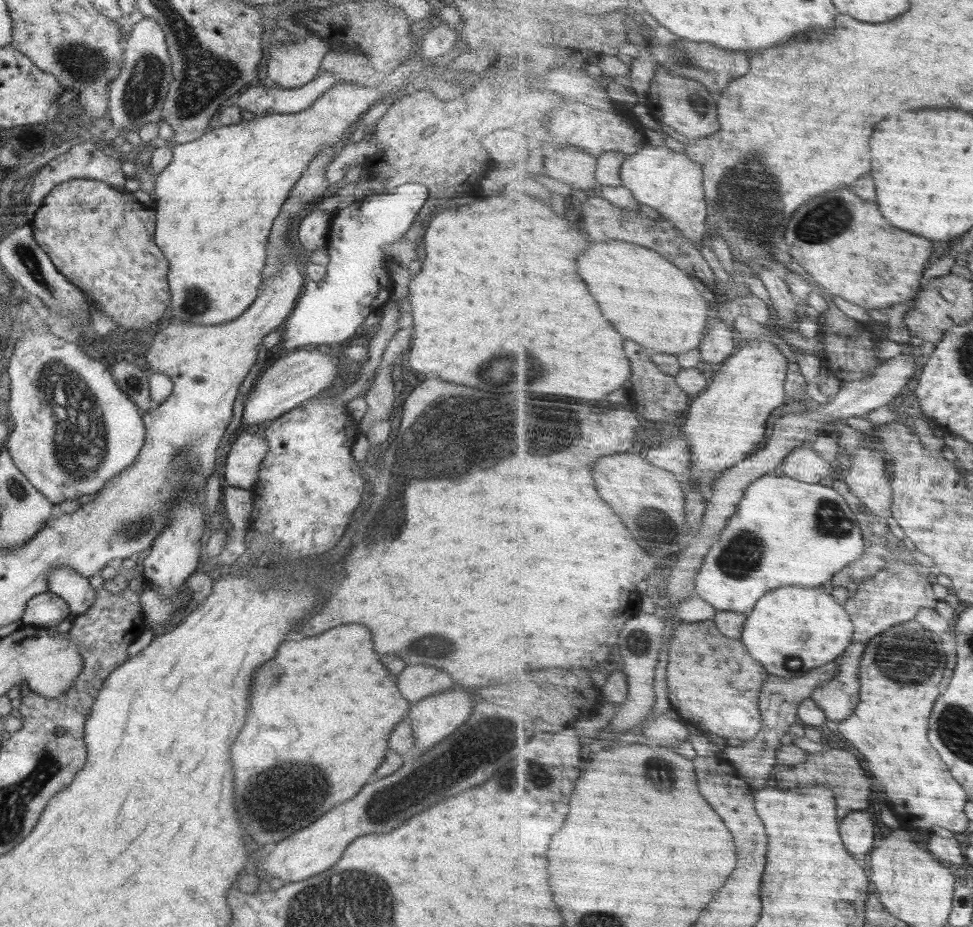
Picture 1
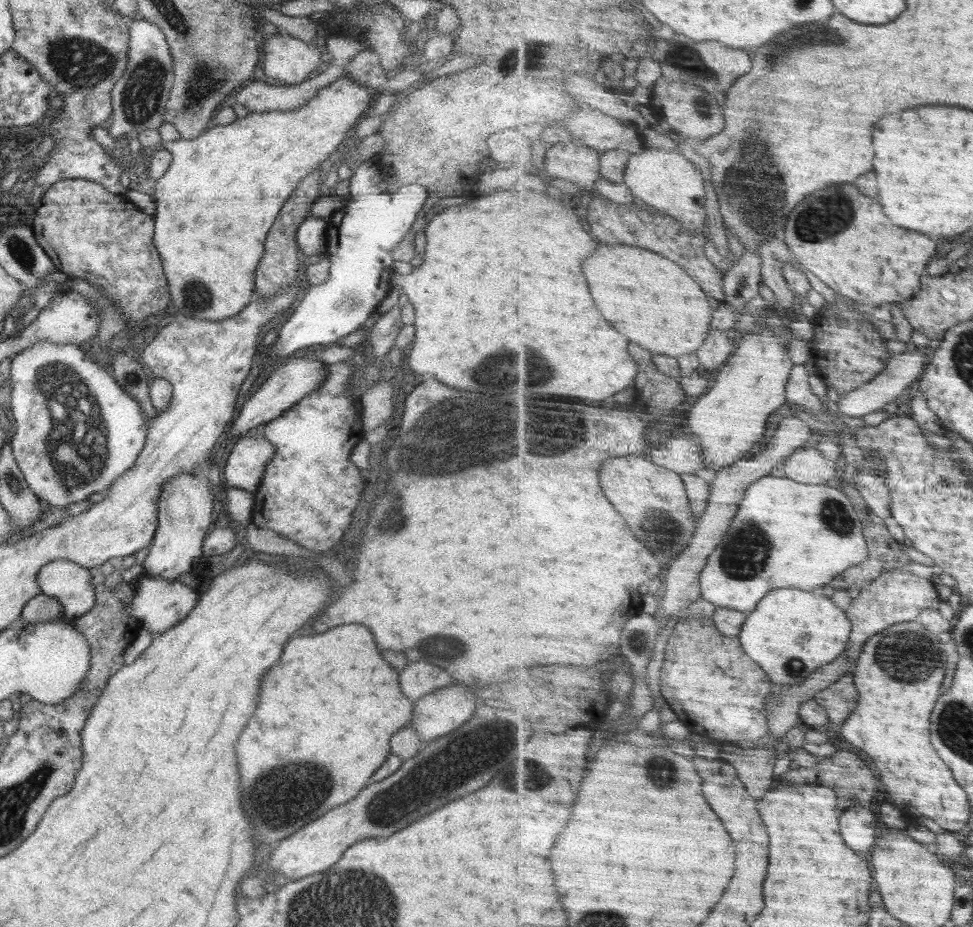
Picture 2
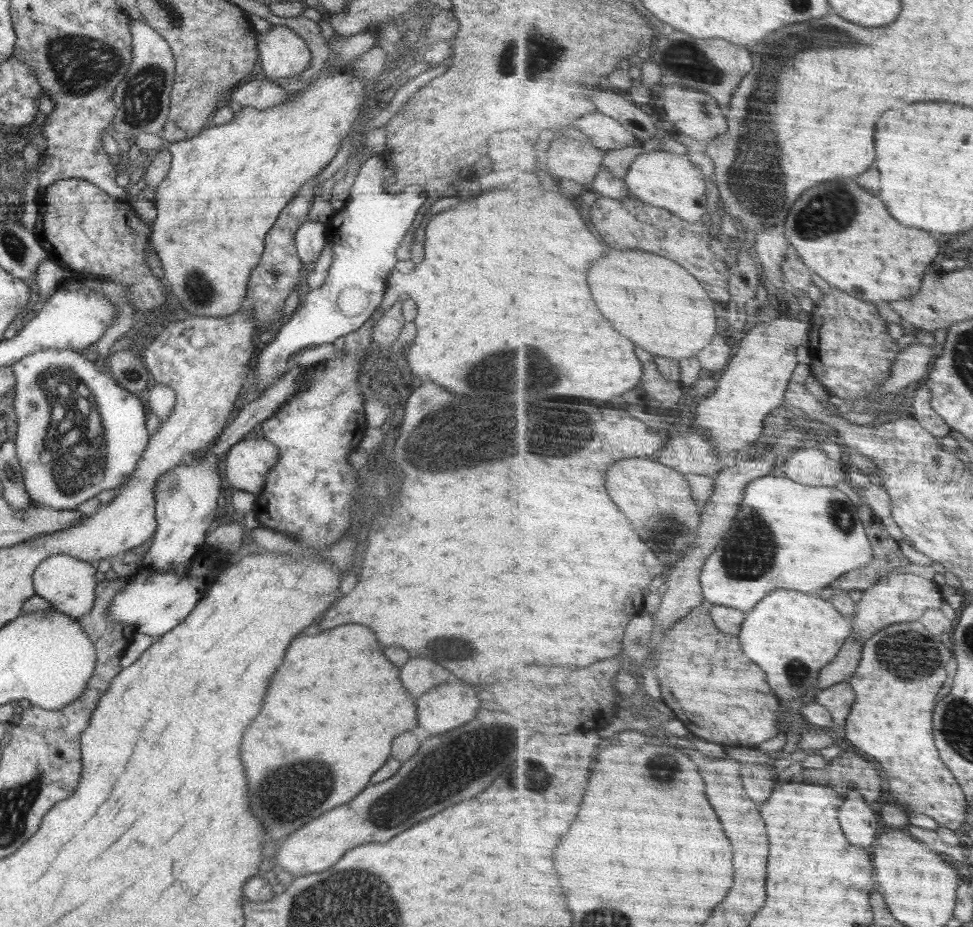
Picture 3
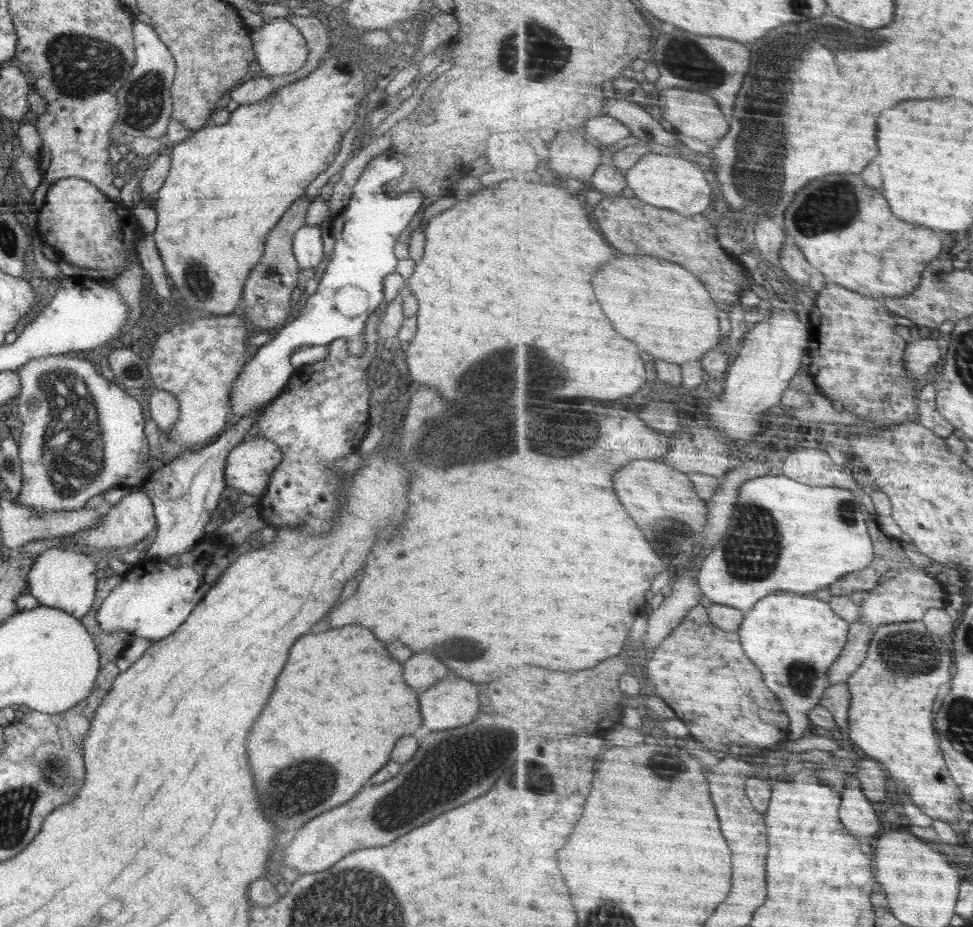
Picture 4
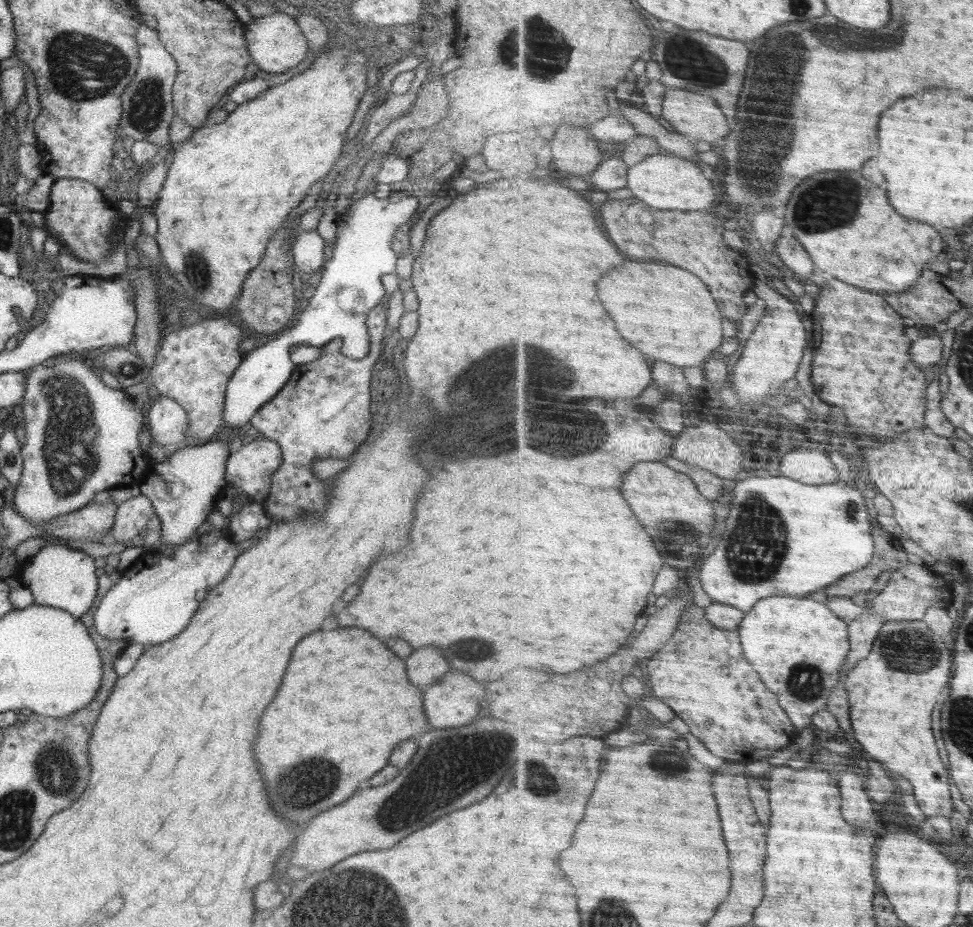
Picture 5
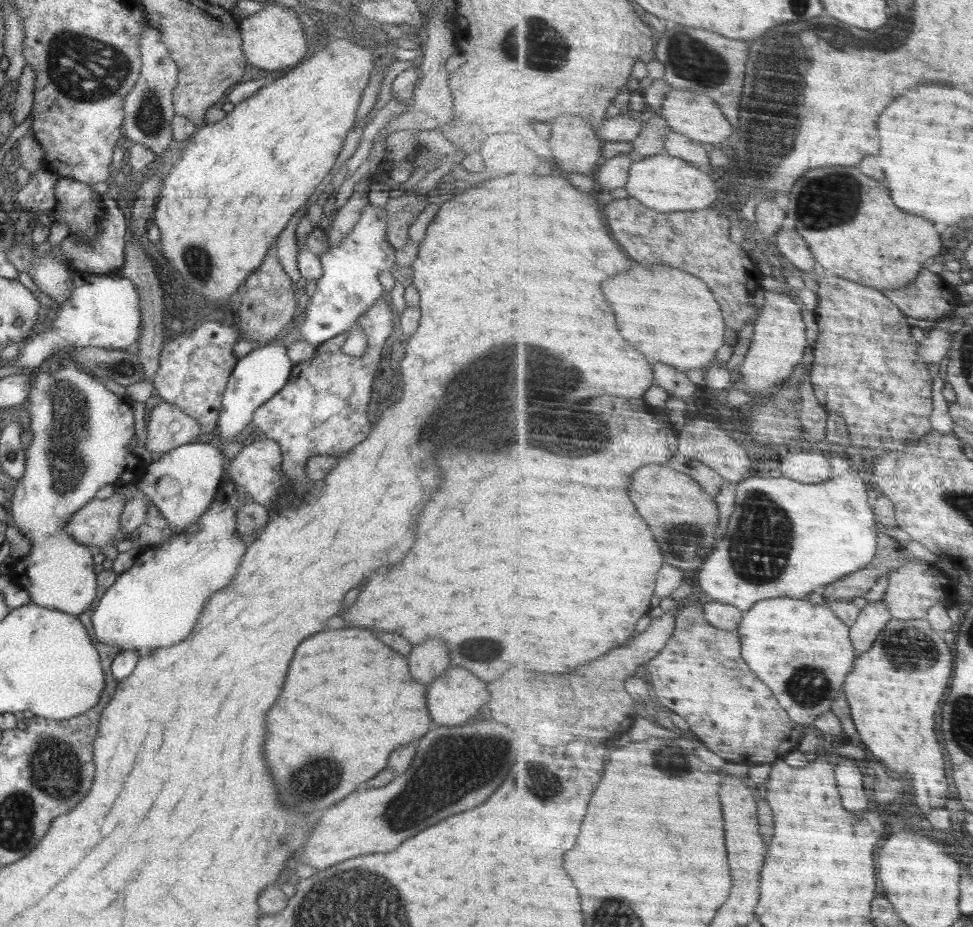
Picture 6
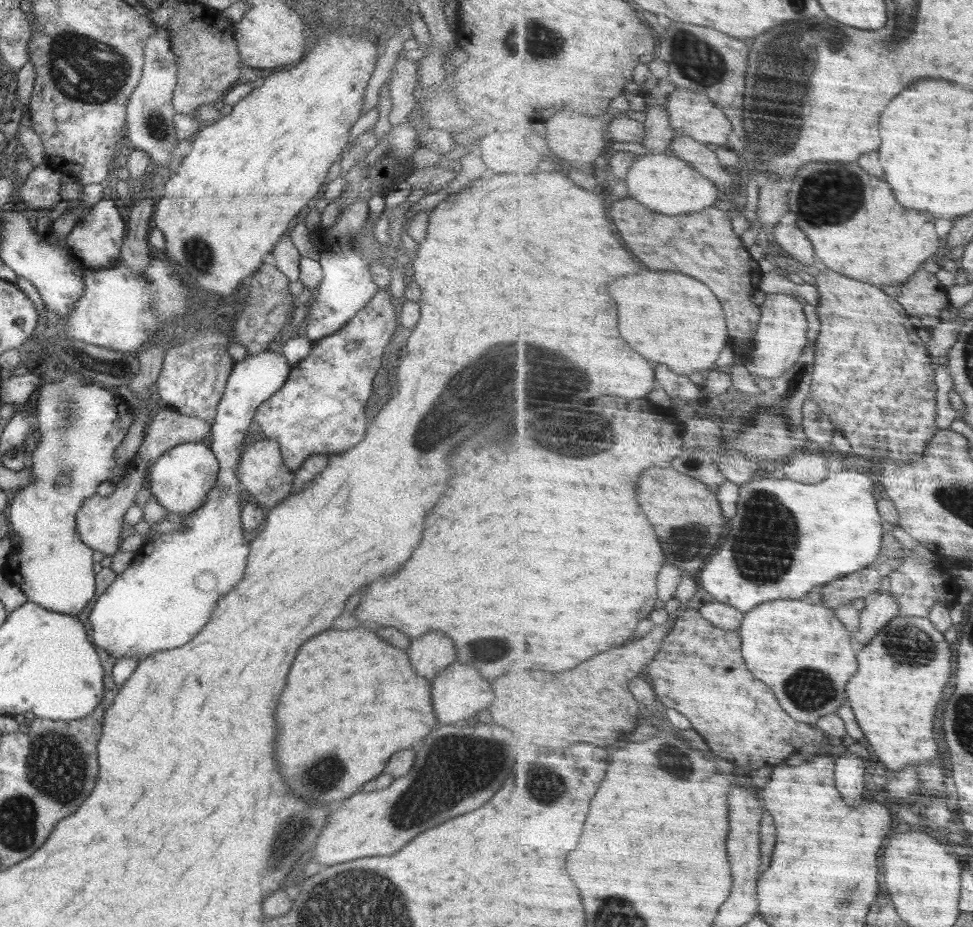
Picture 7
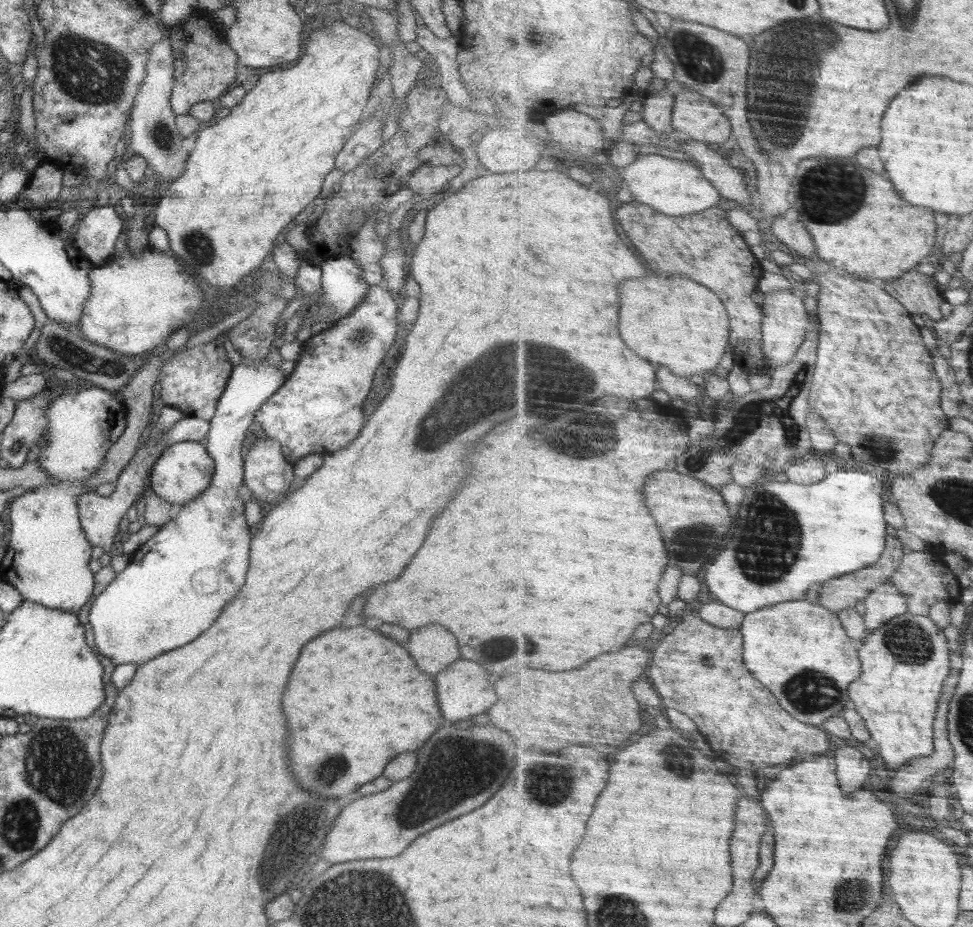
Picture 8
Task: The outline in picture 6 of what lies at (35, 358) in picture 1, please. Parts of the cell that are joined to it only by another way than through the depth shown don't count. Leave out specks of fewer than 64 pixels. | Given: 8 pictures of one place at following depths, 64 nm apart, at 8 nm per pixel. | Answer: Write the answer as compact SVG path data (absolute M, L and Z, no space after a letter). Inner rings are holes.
M64 363L64 369L59 369L50 373L38 372L32 373L33 381L31 382L30 392L26 401L26 409L30 414L31 422L29 430L33 432L32 444L25 450L25 473L23 477L17 481L17 484L12 488L13 497L10 500L10 510L15 522L15 527L32 545L26 556L14 559L10 564L8 574L15 580L24 590L29 592L31 602L38 606L44 606L50 610L60 610L66 614L78 616L88 609L92 604L96 603L97 595L97 574L94 573L94 551L86 546L77 544L77 542L66 532L65 524L70 520L70 517L80 510L89 500L96 496L96 492L106 484L115 486L124 483L138 482L142 478L146 464L142 459L129 450L129 442L136 435L134 429L134 413L132 413L132 405L126 398L116 395L114 392L104 387L104 382L96 379L85 370L80 370L72 364Z

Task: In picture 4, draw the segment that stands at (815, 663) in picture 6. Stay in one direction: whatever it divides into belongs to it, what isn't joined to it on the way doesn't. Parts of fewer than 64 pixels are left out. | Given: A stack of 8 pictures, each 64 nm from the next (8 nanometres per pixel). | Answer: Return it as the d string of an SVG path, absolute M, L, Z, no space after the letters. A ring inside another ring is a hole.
M779 591L772 596L762 598L754 606L754 610L744 618L744 622L738 630L744 652L761 667L766 682L770 682L769 687L778 694L785 711L790 715L789 740L792 741L804 738L813 727L810 718L811 712L814 707L824 703L827 690L832 687L828 678L830 669L842 656L843 650L846 650L849 634L853 628L853 623L834 612L830 604L830 602L820 600L820 596L814 598L814 596L806 596L806 594L802 596L802 594L794 594L794 592Z

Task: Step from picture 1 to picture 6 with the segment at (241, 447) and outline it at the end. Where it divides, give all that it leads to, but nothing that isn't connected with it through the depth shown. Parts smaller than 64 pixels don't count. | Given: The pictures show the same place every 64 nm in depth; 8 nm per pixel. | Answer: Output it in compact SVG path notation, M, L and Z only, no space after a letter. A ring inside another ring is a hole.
M272 439L252 440L232 457L227 464L226 474L241 490L245 490L254 498L254 503L261 504L271 510L279 490L285 484L285 476L281 467L282 457L279 444Z

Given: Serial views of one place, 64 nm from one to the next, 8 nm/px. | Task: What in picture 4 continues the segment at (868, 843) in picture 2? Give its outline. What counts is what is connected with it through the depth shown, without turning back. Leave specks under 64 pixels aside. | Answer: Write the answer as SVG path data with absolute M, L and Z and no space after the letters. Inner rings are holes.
M848 778L844 790L844 806L842 806L842 820L852 830L854 836L862 840L870 840L880 832L880 816L874 810L874 804L862 790L858 778Z

